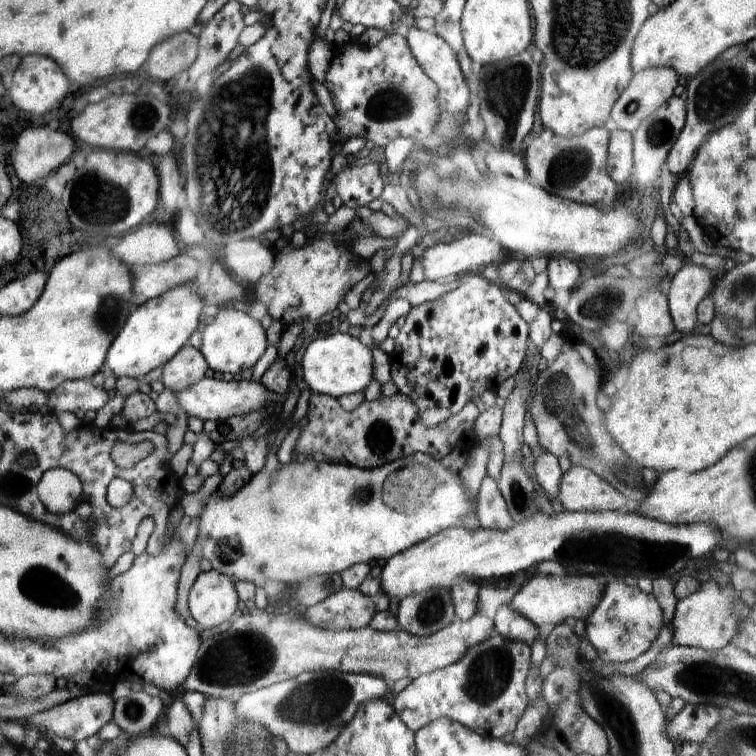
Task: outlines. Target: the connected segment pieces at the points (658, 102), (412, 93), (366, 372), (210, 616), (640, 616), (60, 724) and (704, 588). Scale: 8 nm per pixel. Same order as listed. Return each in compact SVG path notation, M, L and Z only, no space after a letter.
M649 67L640 72L634 72L634 78L628 89L623 92L619 100L616 100L616 105L612 108L609 125L630 134L634 133L638 124L646 116L653 114L662 104L666 103L668 98L673 96L678 79L679 75L672 68L667 67Z
M403 32L390 33L373 46L367 48L356 41L344 44L337 48L337 52L326 68L326 88L334 92L336 98L336 144L342 144L350 138L360 138L368 142L371 140L376 147L386 147L391 141L405 137L414 142L426 138L434 132L438 120L439 111L439 90L436 84L423 71L422 66L415 60L414 54L408 45Z
M334 334L311 342L302 356L303 383L315 394L334 399L342 395L364 392L372 380L372 350L350 334Z
M218 570L200 572L188 596L188 615L204 629L228 622L240 602L232 582Z
M606 579L599 606L583 624L583 634L595 648L599 660L606 663L631 662L647 652L656 640L664 624L663 610L652 594L627 586L622 580Z
M88 692L70 702L56 706L47 712L40 712L29 719L28 725L38 731L51 730L56 735L74 741L76 744L84 739L98 735L105 724L114 720L115 699L111 693L93 694Z
M712 579L701 583L699 590L694 592L692 596L679 600L671 623L672 644L702 648L706 651L718 651L724 648L738 634L738 618L734 616L734 596L728 590L732 590L732 586L720 588Z

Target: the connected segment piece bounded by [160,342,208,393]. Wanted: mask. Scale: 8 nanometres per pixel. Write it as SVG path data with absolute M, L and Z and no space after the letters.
M190 342L164 366L160 380L172 393L180 392L204 379L208 370L207 358L200 350L190 346Z

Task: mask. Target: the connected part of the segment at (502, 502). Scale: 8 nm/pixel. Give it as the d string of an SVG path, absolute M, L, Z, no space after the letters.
M486 476L480 484L476 501L476 515L480 527L490 530L508 530L514 523L507 509L506 498L500 493L499 485L494 478Z

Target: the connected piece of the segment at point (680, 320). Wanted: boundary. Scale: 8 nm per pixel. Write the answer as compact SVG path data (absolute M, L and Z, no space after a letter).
M685 259L667 293L668 308L675 330L692 332L697 325L698 304L714 289L710 269Z

